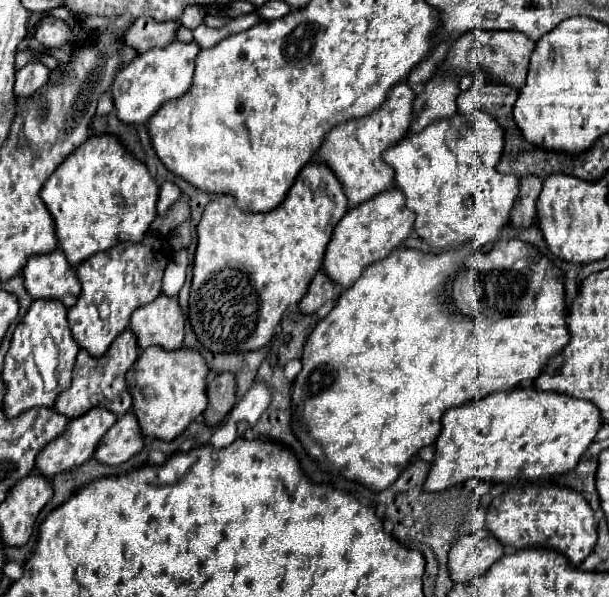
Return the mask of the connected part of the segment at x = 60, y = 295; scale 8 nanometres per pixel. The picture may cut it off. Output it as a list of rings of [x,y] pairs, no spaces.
[[[59,249],[49,255],[29,257],[23,267],[23,285],[31,299],[57,299],[65,307],[73,307],[81,293],[75,269],[67,265]]]

